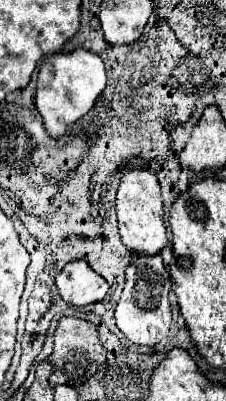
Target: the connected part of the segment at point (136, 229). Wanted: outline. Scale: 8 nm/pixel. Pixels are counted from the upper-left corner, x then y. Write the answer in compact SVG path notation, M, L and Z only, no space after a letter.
M129 170L123 174L117 190L117 220L119 234L123 244L135 254L159 254L167 246L167 228L165 228L165 210L159 180L149 170Z

